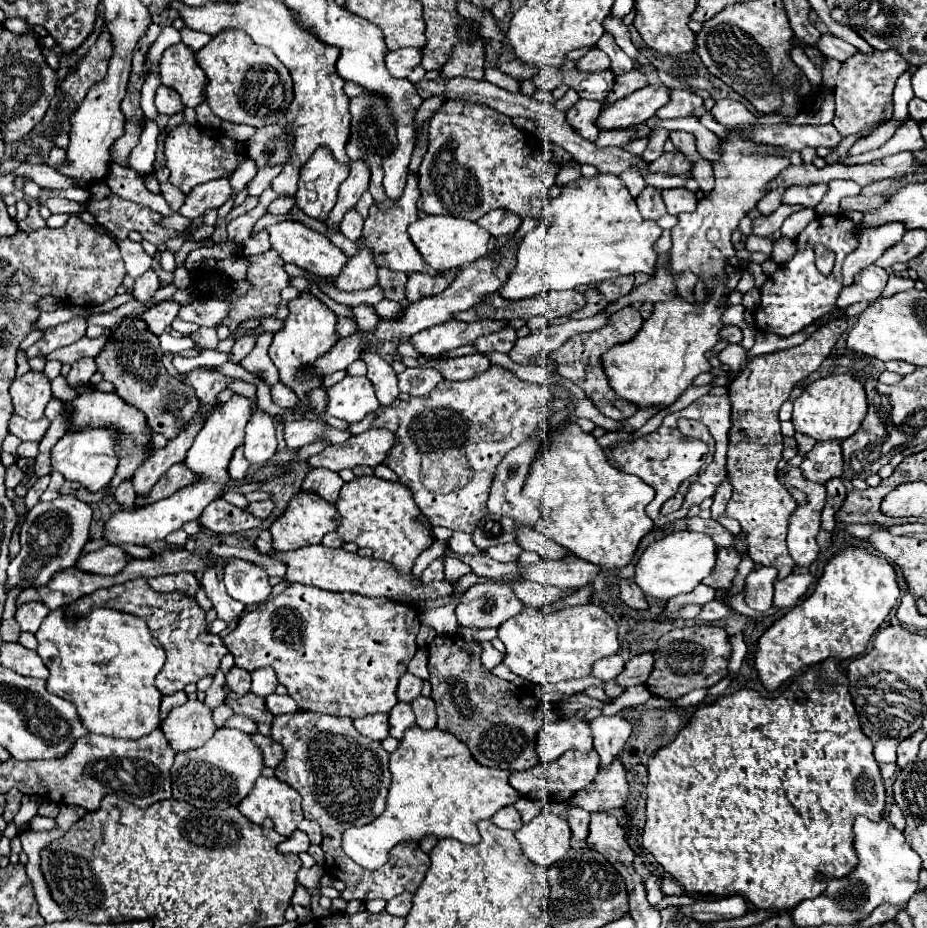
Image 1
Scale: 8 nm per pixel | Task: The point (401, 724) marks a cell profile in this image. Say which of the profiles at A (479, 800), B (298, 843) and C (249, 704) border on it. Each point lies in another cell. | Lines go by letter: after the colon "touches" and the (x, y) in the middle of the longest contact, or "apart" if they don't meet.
A: touches (406, 729)
B: apart
C: apart

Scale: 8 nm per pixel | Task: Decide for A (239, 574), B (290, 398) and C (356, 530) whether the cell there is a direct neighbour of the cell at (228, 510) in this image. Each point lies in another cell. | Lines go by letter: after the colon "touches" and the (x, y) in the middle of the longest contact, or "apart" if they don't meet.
A: apart
B: apart
C: apart

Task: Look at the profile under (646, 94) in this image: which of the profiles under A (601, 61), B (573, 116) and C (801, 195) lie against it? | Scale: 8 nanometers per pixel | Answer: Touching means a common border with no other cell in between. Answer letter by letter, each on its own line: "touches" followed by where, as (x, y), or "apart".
A: apart
B: touches (596, 119)
C: apart

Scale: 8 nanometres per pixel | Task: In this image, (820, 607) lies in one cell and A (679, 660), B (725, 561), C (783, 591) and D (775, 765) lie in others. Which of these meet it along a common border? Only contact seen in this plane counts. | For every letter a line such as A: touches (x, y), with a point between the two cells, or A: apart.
A: apart
B: apart
C: touches (797, 603)
D: touches (816, 663)

